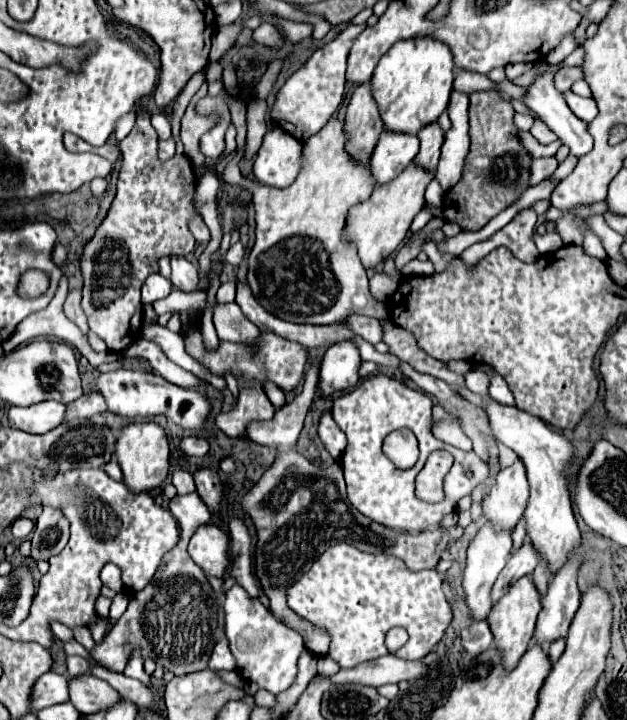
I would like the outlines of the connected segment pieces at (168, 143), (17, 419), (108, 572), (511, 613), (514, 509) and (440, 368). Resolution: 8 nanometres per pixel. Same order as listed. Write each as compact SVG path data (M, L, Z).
M165 140L165 142L159 142L159 160L161 162L167 162L169 158L175 156L175 142L173 140Z
M39 402L27 408L11 408L9 424L29 434L45 434L61 424L65 406L61 402Z
M105 564L103 570L101 570L101 582L103 586L115 590L115 592L123 592L123 586L121 586L121 572L115 564Z
M523 576L523 578L519 578L519 582L511 584L505 598L493 606L487 622L495 636L497 648L503 652L503 660L505 660L507 668L513 668L519 662L519 658L525 654L525 650L529 648L539 612L541 612L541 594L539 594L535 582L531 580L531 576Z
M517 458L513 466L503 468L497 474L495 486L483 498L483 512L497 526L507 526L509 530L513 530L525 512L527 498L529 482L525 464Z
M381 320L381 328L383 328L383 342L389 346L391 354L399 356L403 362L411 364L417 372L423 372L423 374L431 374L435 378L441 378L445 380L447 384L453 384L453 386L465 386L463 378L449 372L445 368L445 362L439 362L431 356L427 356L415 342L415 338L411 338L407 334L407 330L395 326L391 320Z

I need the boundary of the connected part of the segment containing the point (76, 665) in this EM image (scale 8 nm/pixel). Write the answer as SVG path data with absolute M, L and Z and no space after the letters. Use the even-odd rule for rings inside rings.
M67 656L67 674L69 676L81 676L89 672L89 660L85 660L83 656Z

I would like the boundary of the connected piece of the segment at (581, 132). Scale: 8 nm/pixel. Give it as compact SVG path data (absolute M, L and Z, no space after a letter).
M547 68L539 74L539 78L529 86L527 90L527 96L525 96L525 104L535 112L539 114L539 118L549 126L549 130L553 130L557 134L557 138L571 150L573 156L585 156L587 152L593 150L593 138L589 134L589 126L579 120L567 106L565 98L561 92L555 90L553 86L553 74L557 72L557 68Z

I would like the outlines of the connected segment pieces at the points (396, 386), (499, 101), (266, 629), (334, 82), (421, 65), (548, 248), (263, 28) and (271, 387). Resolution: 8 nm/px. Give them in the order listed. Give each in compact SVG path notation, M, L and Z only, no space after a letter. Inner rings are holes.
M375 374L365 378L355 390L335 394L333 396L333 420L347 436L347 448L341 456L341 466L347 482L347 496L357 510L367 510L367 514L385 514L391 516L391 524L407 524L407 530L429 530L433 526L441 526L443 518L455 510L455 500L445 500L439 504L421 502L415 496L415 476L425 464L425 456L433 450L447 450L455 458L455 466L461 466L459 472L471 470L471 488L479 484L487 476L487 464L471 450L457 450L431 434L431 398L419 390L411 390L409 386L385 376ZM399 428L409 428L415 432L421 448L421 456L417 464L409 470L397 470L391 460L387 460L381 452L383 438Z
M483 90L471 94L471 152L467 158L467 172L463 172L459 186L449 190L443 198L447 220L457 222L461 230L481 230L491 218L519 200L519 196L529 188L531 154L519 140L513 116L515 110L511 98L503 96L499 90Z
M237 584L227 590L223 610L225 610L225 634L229 638L231 654L235 656L237 662L237 672L247 682L255 682L259 690L267 690L271 694L285 692L289 686L293 686L299 672L297 660L305 650L299 634L295 634L295 630L275 620L273 614L257 598L251 598Z
M347 24L347 28L339 32L335 40L317 48L315 54L277 92L275 104L271 108L271 118L299 142L305 142L315 132L319 132L319 128L323 128L325 122L337 112L345 92L347 56L355 38L365 30L365 26L367 24Z
M411 38L395 42L379 60L371 84L373 98L379 104L379 112L387 130L417 134L419 128L431 124L449 104L453 90L453 52L435 38Z
M557 232L545 234L545 236L535 234L535 244L537 244L537 250L539 250L541 254L553 254L553 252L557 252L559 248L563 248L563 240L561 240L561 236L559 236Z
M263 22L259 28L255 28L253 38L261 44L267 44L267 46L281 46L283 44L283 38L281 38L279 30L269 22Z
M267 380L263 388L265 388L265 394L267 394L267 398L271 400L271 404L273 404L275 408L279 408L279 406L285 404L285 396L283 396L283 392L281 392L271 380Z

